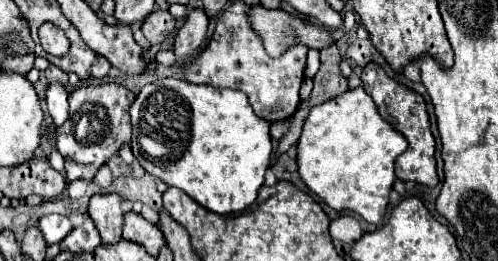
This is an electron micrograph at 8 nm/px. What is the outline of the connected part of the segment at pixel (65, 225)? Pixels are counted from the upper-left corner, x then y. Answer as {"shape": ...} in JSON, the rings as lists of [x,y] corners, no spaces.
{"shape":[[[45,215],[39,221],[39,229],[45,235],[47,243],[53,245],[53,243],[63,241],[73,231],[73,225],[65,215]]]}

